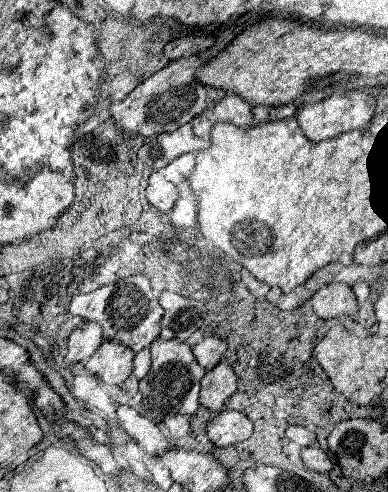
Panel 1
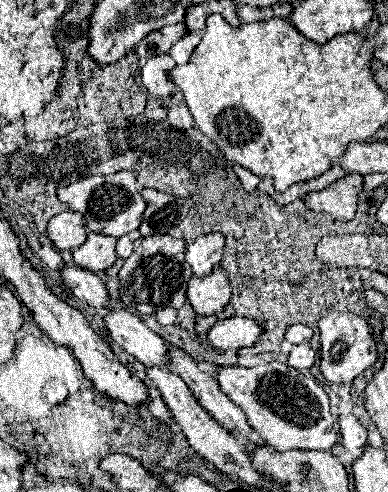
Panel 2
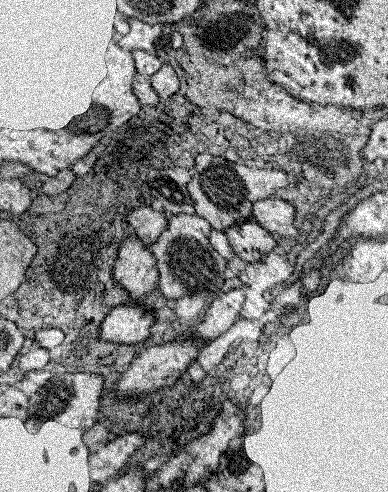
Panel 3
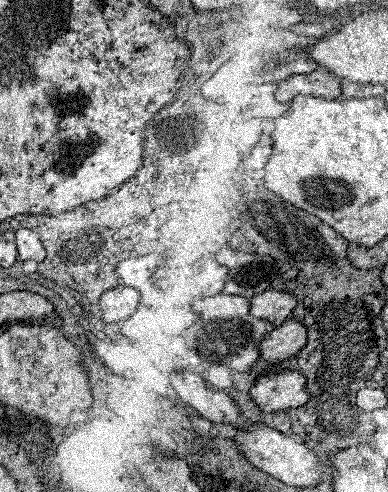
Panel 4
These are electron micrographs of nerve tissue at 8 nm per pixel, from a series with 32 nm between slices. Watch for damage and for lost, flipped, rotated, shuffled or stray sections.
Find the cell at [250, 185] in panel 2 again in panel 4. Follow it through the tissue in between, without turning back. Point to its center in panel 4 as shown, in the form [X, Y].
[338, 244]

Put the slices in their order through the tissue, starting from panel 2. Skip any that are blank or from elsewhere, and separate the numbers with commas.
2, 1, 3, 4

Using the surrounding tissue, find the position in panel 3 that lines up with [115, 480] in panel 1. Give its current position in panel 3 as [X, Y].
[259, 356]

